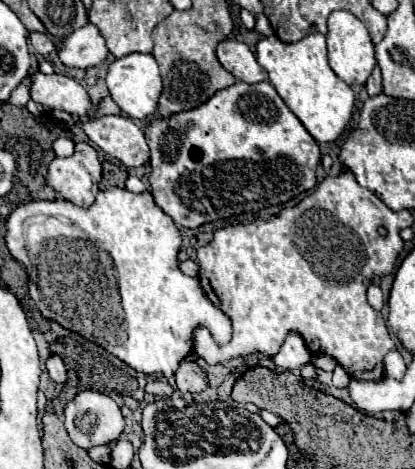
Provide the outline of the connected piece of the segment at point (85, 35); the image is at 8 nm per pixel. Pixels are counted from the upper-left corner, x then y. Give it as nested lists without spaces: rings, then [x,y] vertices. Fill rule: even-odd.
[[[94,24],[74,30],[58,46],[58,58],[68,68],[88,68],[100,64],[108,54],[104,38]]]

